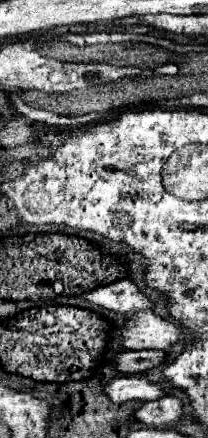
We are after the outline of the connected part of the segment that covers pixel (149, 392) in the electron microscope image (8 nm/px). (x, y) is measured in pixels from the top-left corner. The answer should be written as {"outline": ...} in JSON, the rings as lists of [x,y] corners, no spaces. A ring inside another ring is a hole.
{"outline":[[[119,376],[113,378],[107,386],[105,386],[105,394],[115,402],[129,402],[129,400],[141,400],[141,402],[149,402],[149,400],[159,400],[165,394],[165,390],[161,388],[161,384],[149,382],[147,378],[141,376]]]}

